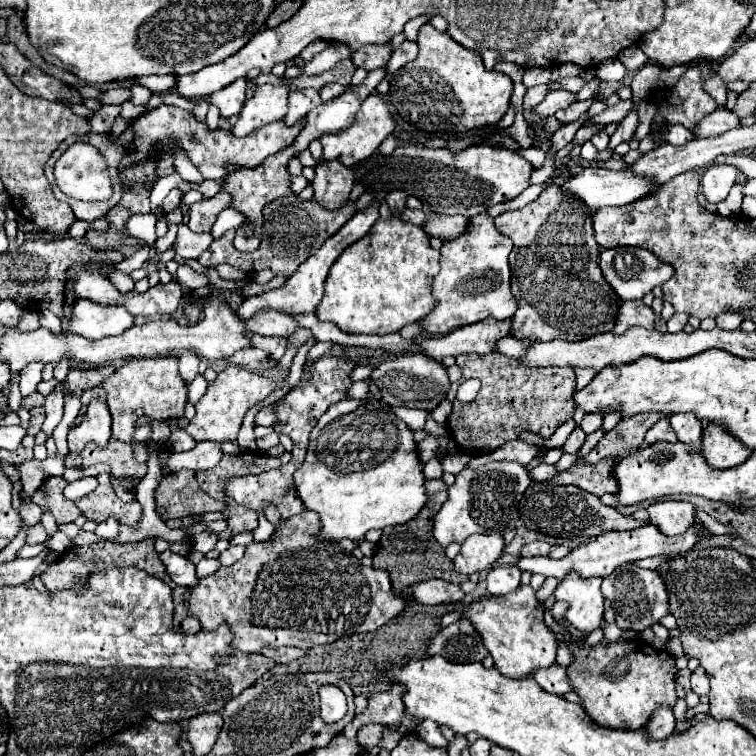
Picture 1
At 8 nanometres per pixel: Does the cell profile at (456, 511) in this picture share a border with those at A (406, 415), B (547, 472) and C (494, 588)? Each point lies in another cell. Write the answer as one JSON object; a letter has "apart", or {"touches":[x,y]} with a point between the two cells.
{"A":"apart","B":{"touches":[530,477]},"C":"apart"}

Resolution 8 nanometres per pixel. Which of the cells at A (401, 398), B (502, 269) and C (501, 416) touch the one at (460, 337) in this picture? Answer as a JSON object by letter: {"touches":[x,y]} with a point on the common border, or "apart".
{"A":{"touches":[431,357]},"B":{"touches":[468,324]},"C":{"touches":[476,353]}}

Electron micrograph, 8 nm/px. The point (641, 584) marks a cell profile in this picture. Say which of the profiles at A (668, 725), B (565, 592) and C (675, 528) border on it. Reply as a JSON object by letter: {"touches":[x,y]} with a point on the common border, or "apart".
{"A":"apart","B":{"touches":[602,592]},"C":"apart"}

